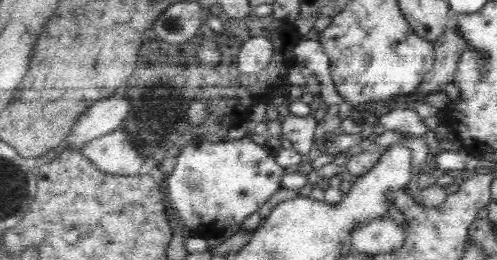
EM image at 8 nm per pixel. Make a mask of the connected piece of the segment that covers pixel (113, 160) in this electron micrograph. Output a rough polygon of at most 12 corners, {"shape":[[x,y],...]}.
{"shape":[[117,128],[80,151],[103,173],[141,174],[146,155]]}

